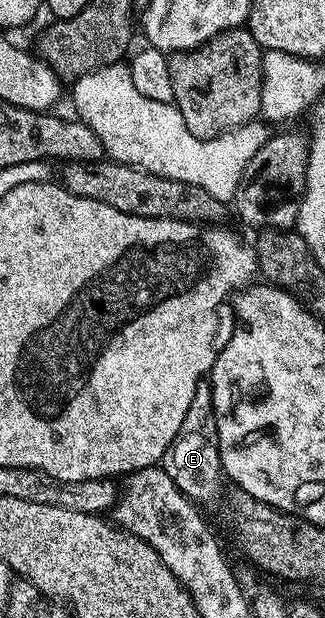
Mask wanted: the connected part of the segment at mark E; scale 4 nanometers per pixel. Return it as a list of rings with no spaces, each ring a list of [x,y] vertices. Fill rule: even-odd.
[[[205,377],[198,381],[198,389],[194,389],[190,409],[182,420],[182,429],[178,429],[178,437],[174,437],[170,449],[164,455],[162,466],[170,481],[174,481],[176,488],[193,503],[205,505],[204,503],[219,501],[220,490],[226,484],[226,476],[220,460],[218,421],[214,413],[211,378]]]

